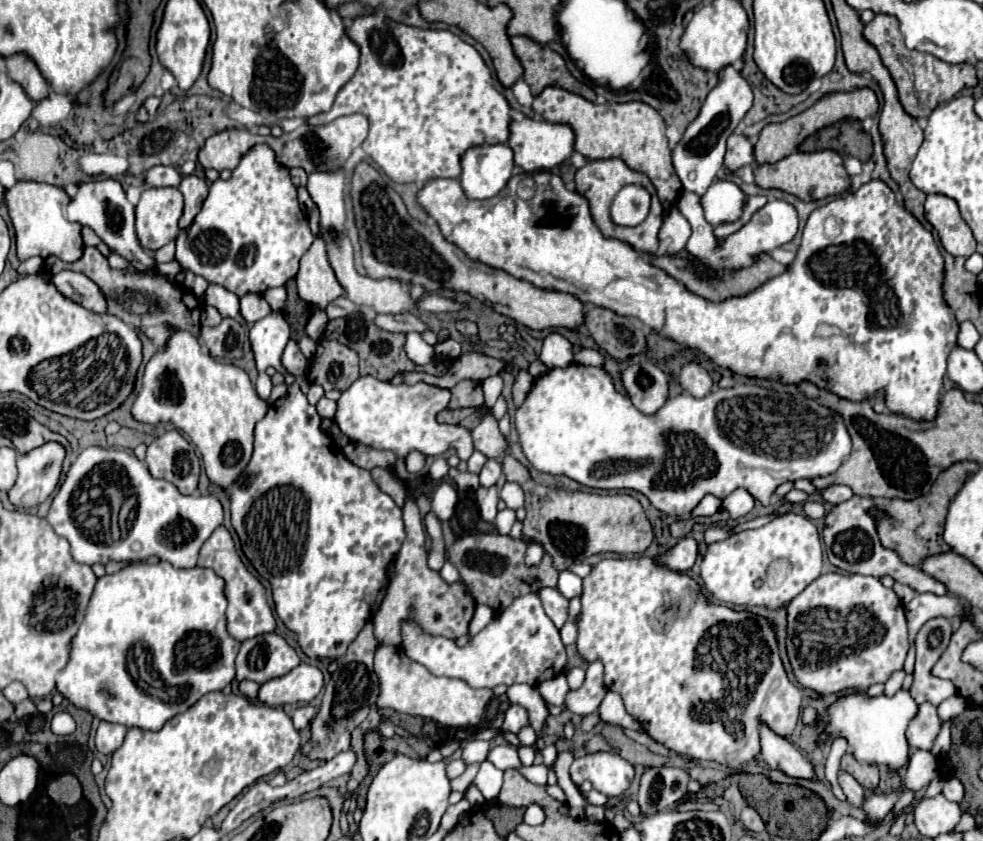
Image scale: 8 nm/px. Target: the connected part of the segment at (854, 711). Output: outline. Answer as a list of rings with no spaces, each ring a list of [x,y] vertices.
[[[898,690],[894,696],[866,696],[864,692],[854,692],[848,696],[840,696],[836,702],[826,706],[826,720],[818,742],[824,744],[828,740],[844,738],[850,746],[852,756],[864,764],[888,766],[888,772],[898,772],[908,764],[908,740],[906,728],[910,720],[916,716],[918,704],[910,696],[908,690]]]

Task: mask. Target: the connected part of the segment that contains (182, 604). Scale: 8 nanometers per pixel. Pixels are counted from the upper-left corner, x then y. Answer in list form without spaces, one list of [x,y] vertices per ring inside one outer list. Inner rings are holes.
[[[158,562],[158,564],[130,564],[128,568],[120,570],[118,574],[108,574],[104,578],[98,580],[96,590],[92,594],[86,618],[72,642],[72,654],[70,654],[70,662],[66,664],[64,670],[58,672],[56,678],[56,688],[64,694],[66,700],[70,700],[74,706],[88,710],[90,714],[98,716],[100,720],[108,720],[108,722],[118,722],[124,726],[138,726],[142,730],[160,730],[164,726],[166,720],[170,720],[172,716],[186,712],[194,702],[198,702],[198,698],[202,698],[208,692],[214,690],[222,690],[226,684],[230,684],[234,680],[234,660],[236,660],[236,640],[226,632],[226,620],[224,620],[224,612],[226,612],[226,598],[224,598],[224,582],[220,576],[216,576],[212,570],[208,568],[190,568],[190,570],[178,570],[174,568],[170,562]],[[128,658],[142,658],[142,672],[130,672],[128,668]]]

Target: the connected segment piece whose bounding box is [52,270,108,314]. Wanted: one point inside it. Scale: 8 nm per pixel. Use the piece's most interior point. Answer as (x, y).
(76, 286)

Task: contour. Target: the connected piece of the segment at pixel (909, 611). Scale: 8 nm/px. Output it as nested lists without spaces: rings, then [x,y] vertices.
[[[916,594],[908,604],[906,604],[906,618],[908,618],[908,626],[910,626],[910,654],[906,657],[906,666],[904,672],[912,674],[914,672],[915,663],[915,638],[916,632],[920,630],[920,626],[934,618],[934,616],[962,616],[964,608],[962,602],[956,596],[936,596],[936,594]]]

